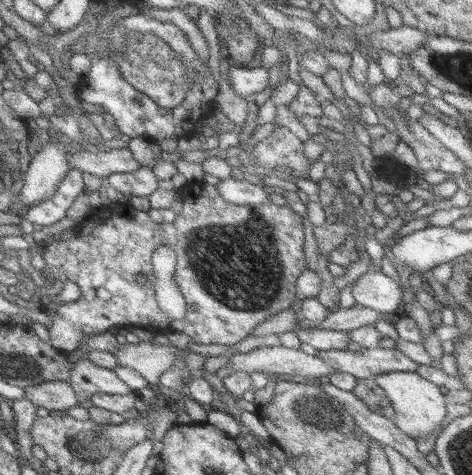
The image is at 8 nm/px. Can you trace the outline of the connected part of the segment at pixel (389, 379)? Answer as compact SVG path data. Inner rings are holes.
M386 372L371 377L372 381L384 392L390 402L393 414L393 424L410 436L413 440L423 438L435 431L437 425L444 420L446 414L445 396L439 391L439 387L415 372Z

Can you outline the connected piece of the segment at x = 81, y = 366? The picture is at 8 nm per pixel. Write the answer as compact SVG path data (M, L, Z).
M83 352L69 369L68 383L79 400L89 399L97 393L124 395L131 392L112 370L95 366Z

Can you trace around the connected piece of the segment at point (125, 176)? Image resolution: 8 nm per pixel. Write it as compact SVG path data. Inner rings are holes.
M140 166L135 172L119 172L106 176L109 188L121 196L147 197L158 188L157 179L149 166Z

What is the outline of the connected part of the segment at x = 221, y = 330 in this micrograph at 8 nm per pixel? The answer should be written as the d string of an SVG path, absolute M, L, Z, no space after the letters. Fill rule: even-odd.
M202 180L195 181L195 184L187 181L179 191L183 204L181 212L167 224L157 224L145 212L133 212L129 206L109 204L109 208L101 208L101 212L97 212L89 230L86 231L81 225L74 229L70 240L43 245L44 252L40 261L45 262L52 275L69 280L81 292L76 301L58 302L57 309L44 310L51 322L45 329L53 349L69 354L80 344L83 335L108 332L112 327L121 325L134 325L157 333L170 334L177 331L198 345L222 344L231 347L246 338L251 329L255 329L268 316L291 306L295 280L305 269L302 218L289 207L272 203L261 207L231 204L217 194L215 186ZM159 247L167 247L175 257L171 279L182 292L188 307L181 322L171 321L159 310L154 299L154 282L159 276L150 258ZM139 274L143 274L143 284L135 282Z

